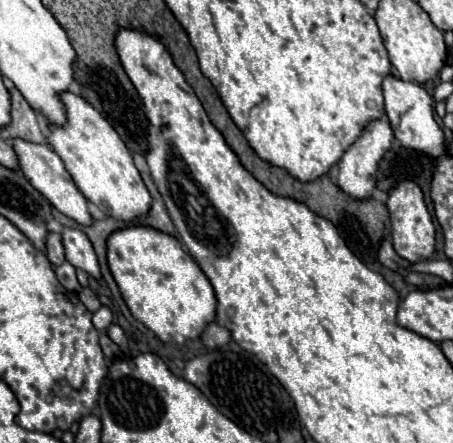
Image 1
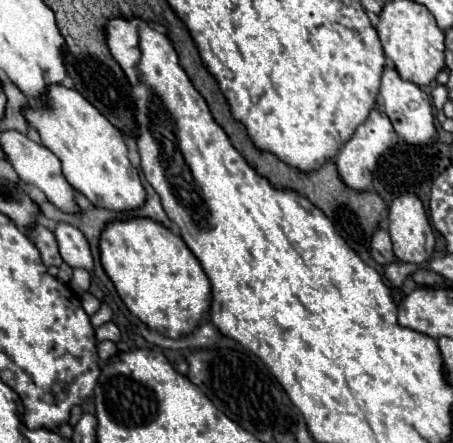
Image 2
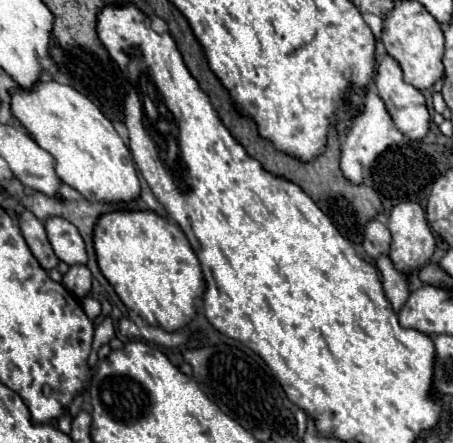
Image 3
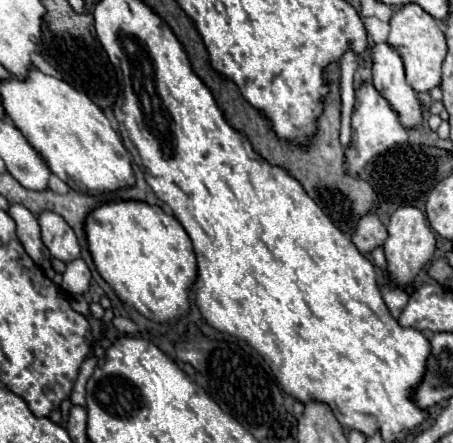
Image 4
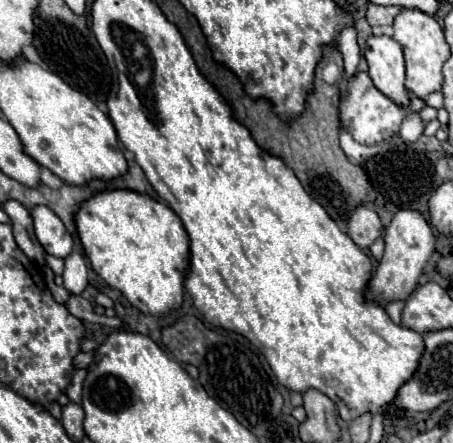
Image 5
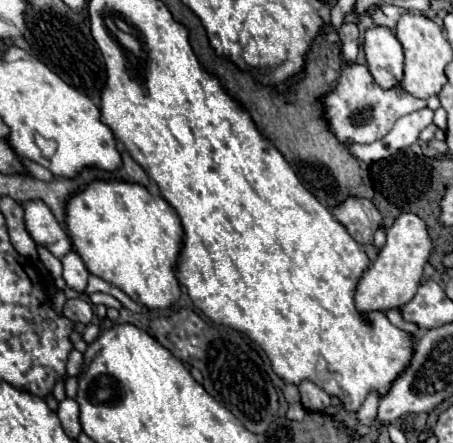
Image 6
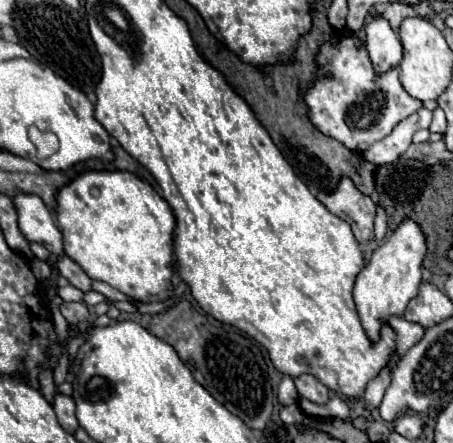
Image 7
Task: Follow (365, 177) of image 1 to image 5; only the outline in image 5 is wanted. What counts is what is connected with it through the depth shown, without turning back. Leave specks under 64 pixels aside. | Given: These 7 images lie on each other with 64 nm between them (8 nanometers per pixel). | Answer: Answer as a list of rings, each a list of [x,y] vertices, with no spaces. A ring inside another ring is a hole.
[[[358,72],[354,74],[344,86],[342,86],[342,96],[340,96],[340,120],[342,126],[350,130],[352,138],[360,144],[366,146],[374,146],[380,144],[384,140],[390,140],[398,134],[398,128],[402,124],[402,120],[408,116],[408,112],[418,112],[422,110],[426,104],[420,98],[412,98],[410,108],[400,108],[398,104],[392,104],[392,100],[388,100],[388,96],[384,96],[370,80],[370,76],[366,72]]]

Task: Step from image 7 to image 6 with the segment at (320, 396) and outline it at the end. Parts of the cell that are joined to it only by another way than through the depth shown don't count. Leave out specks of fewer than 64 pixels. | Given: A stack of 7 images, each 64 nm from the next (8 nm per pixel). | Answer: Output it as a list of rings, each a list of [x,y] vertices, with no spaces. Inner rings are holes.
[[[308,380],[302,382],[298,388],[300,388],[302,404],[304,404],[304,408],[310,410],[310,412],[322,412],[326,406],[332,404],[332,398],[330,398],[322,388],[318,388],[316,384],[312,384],[312,382],[308,382]]]

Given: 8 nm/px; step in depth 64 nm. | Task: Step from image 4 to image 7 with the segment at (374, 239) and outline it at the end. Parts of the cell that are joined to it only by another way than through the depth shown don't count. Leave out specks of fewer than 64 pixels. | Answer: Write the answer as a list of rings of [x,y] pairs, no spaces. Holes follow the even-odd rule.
[[[340,180],[336,192],[320,194],[320,202],[338,218],[350,224],[358,242],[374,240],[376,204],[370,196],[362,194],[352,180]]]

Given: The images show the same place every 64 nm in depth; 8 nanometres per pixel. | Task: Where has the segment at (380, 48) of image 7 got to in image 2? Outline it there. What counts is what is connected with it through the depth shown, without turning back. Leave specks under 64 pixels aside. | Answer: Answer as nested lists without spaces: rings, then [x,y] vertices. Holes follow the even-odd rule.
[[[386,66],[382,74],[382,86],[380,86],[380,100],[384,106],[386,116],[390,118],[396,134],[406,142],[406,144],[416,144],[416,146],[426,146],[436,140],[436,126],[434,126],[434,114],[430,106],[428,94],[418,88],[414,82],[404,82],[398,72],[390,66]]]

